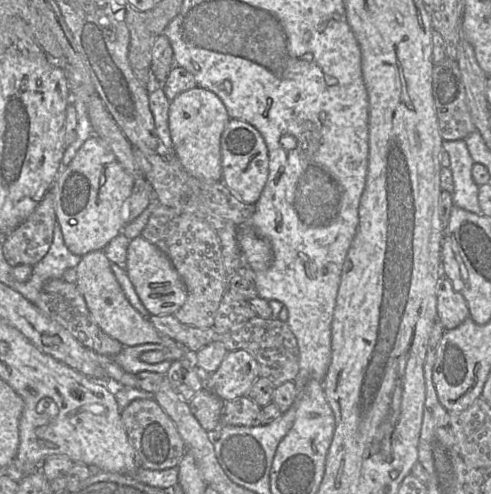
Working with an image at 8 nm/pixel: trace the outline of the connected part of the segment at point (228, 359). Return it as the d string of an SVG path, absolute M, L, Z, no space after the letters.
M248 351L228 352L216 371L205 378L205 388L223 401L247 395L259 377L259 364Z

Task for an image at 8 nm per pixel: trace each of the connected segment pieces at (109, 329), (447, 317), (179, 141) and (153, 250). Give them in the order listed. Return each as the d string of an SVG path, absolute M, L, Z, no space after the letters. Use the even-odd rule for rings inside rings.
M103 250L91 251L83 255L75 269L77 274L75 284L84 297L91 317L104 333L119 341L124 347L145 343L157 343L170 349L184 346L158 331L129 303Z
M445 277L437 286L437 321L446 330L462 324L470 315L465 297L457 292L451 281Z
M198 86L180 93L170 101L168 126L172 153L190 175L209 182L222 179L220 139L229 120L221 99L210 90Z
M136 236L127 248L127 275L141 303L151 315L173 315L187 299L187 291L169 258L155 245Z

